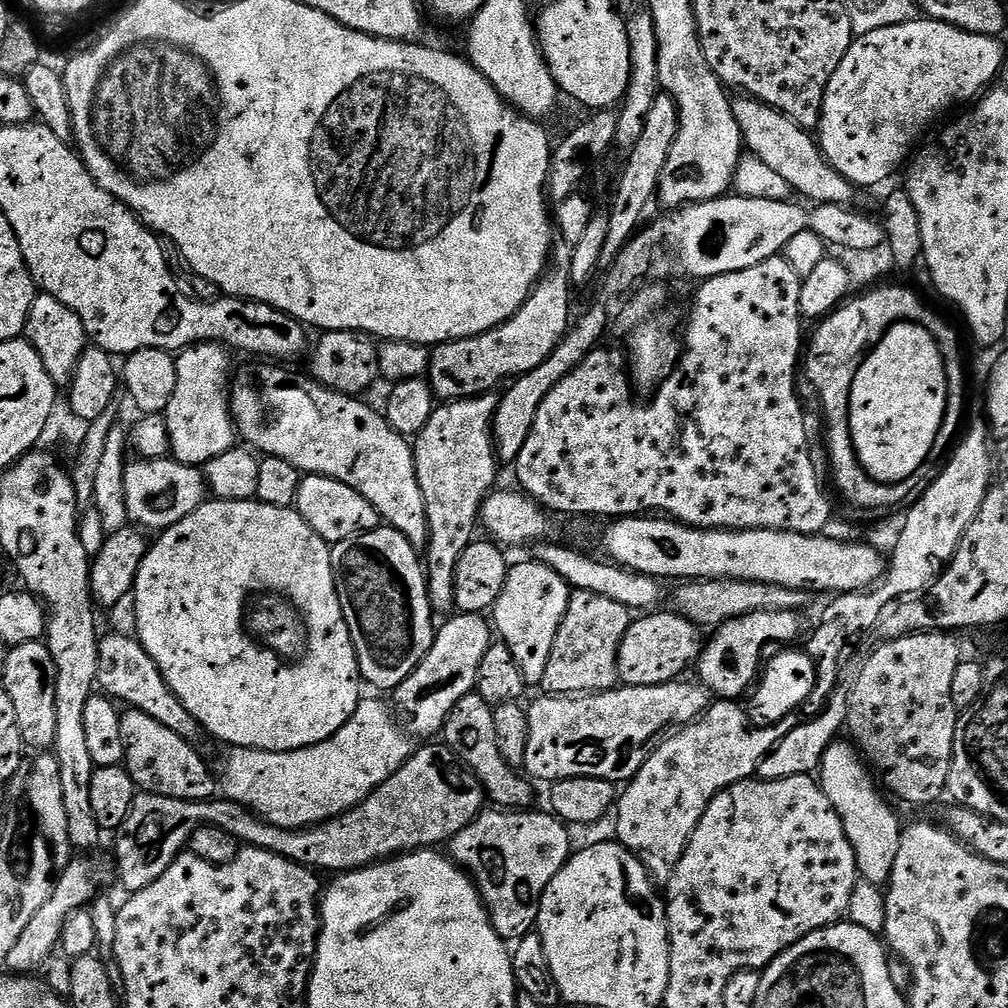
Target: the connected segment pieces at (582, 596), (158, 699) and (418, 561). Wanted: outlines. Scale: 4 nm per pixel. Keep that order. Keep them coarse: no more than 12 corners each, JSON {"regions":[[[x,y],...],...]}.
{"regions":[[[573,591],[543,691],[613,691],[633,619],[622,602]],[[135,635],[101,639],[103,695],[196,742],[200,723]],[[381,526],[331,545],[365,685],[394,690],[437,625],[421,553]]]}

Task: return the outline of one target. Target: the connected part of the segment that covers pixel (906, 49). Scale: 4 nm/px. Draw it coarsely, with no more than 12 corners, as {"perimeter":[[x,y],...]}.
{"perimeter":[[927,18],[859,33],[820,153],[853,186],[902,168],[935,116],[1005,67]]}

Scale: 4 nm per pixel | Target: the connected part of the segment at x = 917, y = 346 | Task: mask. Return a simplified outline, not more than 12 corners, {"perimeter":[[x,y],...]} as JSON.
{"perimeter":[[895,324],[852,387],[868,474],[912,479],[936,447],[944,356]]}

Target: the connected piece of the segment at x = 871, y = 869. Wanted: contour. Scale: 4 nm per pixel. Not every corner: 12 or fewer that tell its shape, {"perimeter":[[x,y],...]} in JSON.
{"perimeter":[[851,743],[818,783],[854,846],[859,879],[884,886],[902,823]]}

